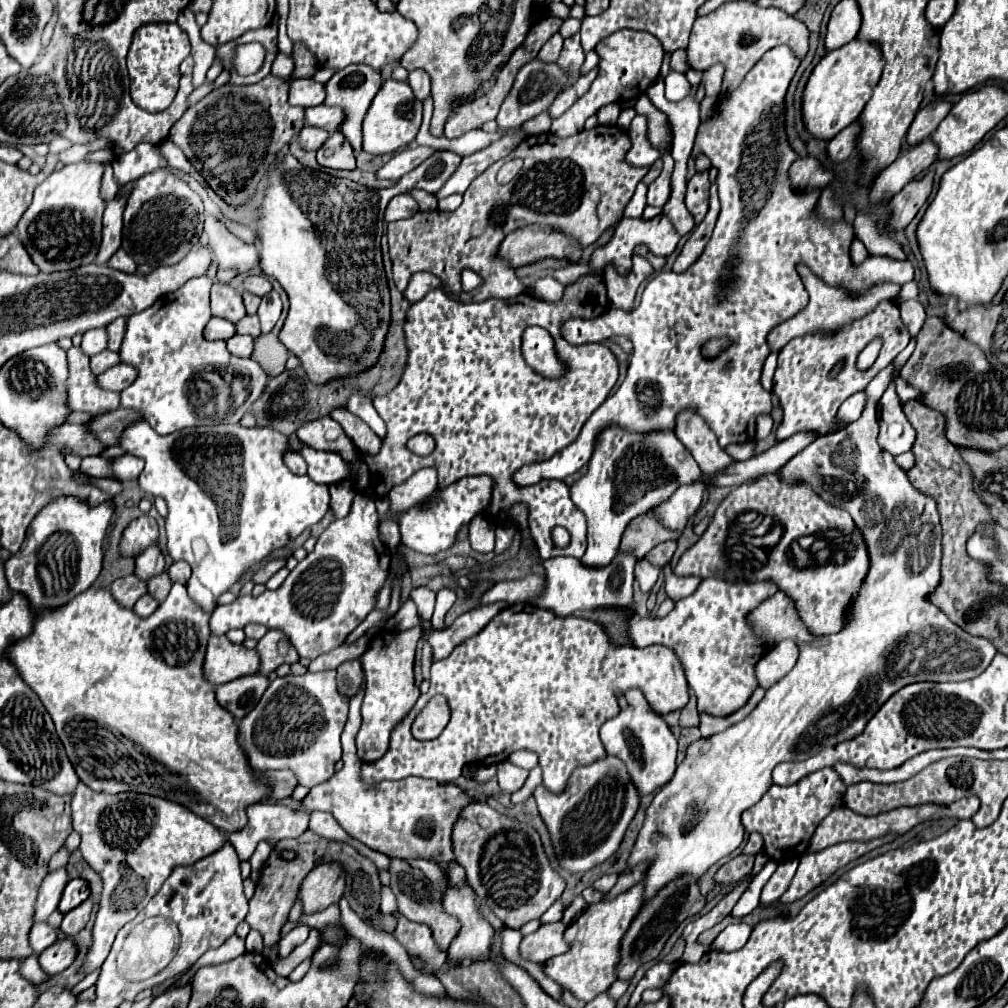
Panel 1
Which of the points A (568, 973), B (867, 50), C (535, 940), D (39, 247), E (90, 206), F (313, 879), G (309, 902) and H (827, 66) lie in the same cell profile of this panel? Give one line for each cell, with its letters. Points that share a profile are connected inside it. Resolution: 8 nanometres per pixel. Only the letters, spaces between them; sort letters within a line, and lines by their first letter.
A
B H
C
D E
F G

